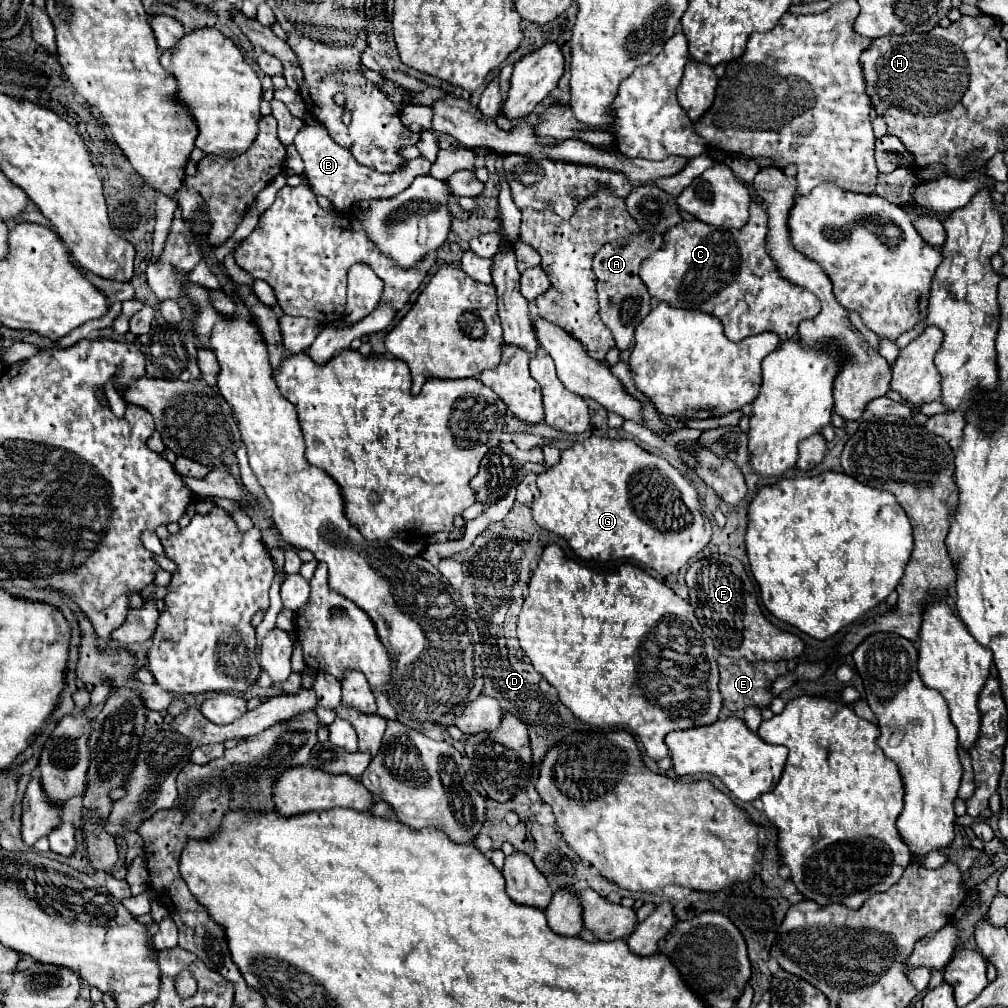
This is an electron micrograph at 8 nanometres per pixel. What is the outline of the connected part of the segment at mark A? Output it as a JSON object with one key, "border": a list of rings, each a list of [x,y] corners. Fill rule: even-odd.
{"border":[[[643,230],[639,236],[629,236],[621,240],[613,240],[611,244],[605,244],[593,258],[593,272],[597,276],[597,296],[599,296],[599,316],[603,324],[611,330],[617,348],[623,352],[633,342],[635,326],[649,314],[651,310],[651,296],[645,288],[645,284],[639,278],[641,262],[651,256],[655,250],[659,250],[663,244],[661,234]]]}

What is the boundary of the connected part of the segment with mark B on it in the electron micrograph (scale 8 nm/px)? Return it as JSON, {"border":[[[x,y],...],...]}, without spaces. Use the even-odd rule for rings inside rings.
{"border":[[[307,123],[299,130],[299,134],[295,136],[293,146],[297,148],[299,156],[305,162],[305,176],[307,176],[313,192],[317,196],[329,198],[331,204],[341,212],[349,210],[353,206],[353,202],[395,196],[395,194],[407,190],[417,176],[429,174],[429,168],[431,168],[431,162],[421,156],[421,158],[415,158],[415,160],[407,160],[405,168],[401,168],[399,172],[381,174],[377,170],[371,170],[371,168],[359,164],[347,148],[335,144],[329,138],[329,134],[327,134],[327,130],[324,127]]]}

